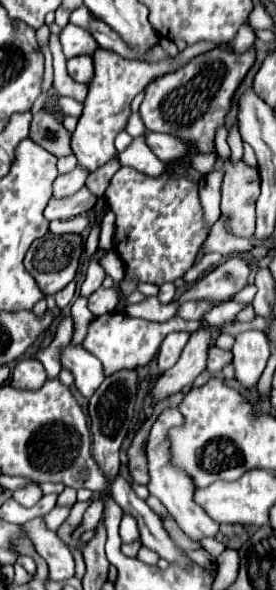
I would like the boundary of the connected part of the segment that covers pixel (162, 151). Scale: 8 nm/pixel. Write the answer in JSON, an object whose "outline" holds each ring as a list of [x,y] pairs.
{"outline":[[[150,132],[148,134],[148,146],[152,148],[152,152],[162,160],[168,162],[172,158],[180,158],[186,154],[188,144],[172,134],[160,134],[160,132]]]}

